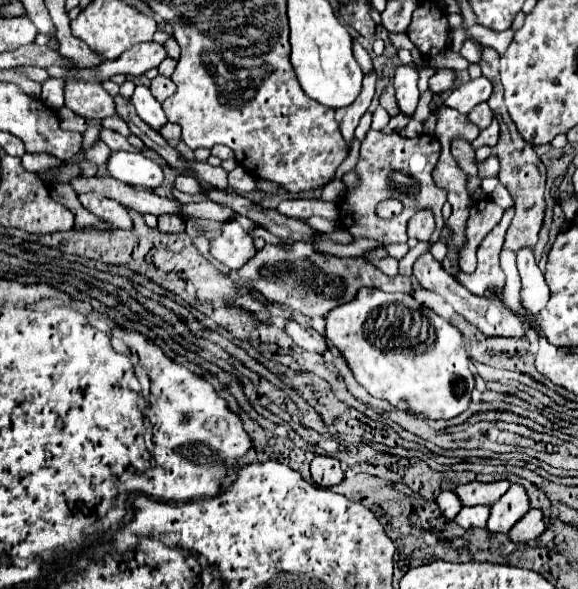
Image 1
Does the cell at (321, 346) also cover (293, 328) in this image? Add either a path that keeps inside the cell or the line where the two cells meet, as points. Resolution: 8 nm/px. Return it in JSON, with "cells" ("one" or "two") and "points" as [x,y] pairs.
{"cells":"one","points":[[307,341]]}

